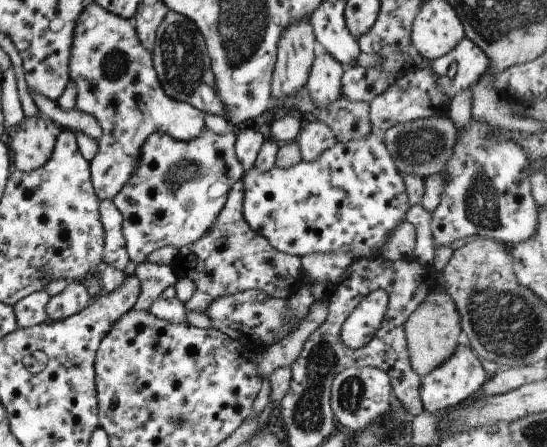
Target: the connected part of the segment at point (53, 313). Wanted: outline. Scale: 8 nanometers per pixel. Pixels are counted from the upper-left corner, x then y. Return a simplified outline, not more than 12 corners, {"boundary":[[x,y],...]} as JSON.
{"boundary":[[70,282],[48,300],[49,321],[82,311],[91,295],[80,282]]}

